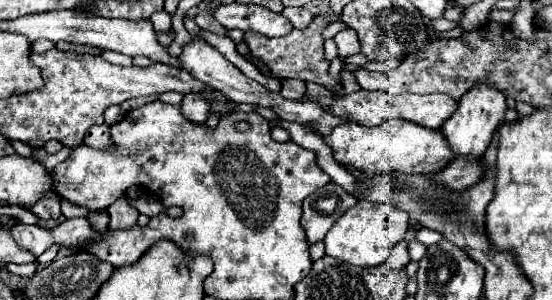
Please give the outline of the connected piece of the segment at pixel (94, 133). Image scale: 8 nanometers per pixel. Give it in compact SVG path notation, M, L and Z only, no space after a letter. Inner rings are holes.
M99 124L99 126L89 128L83 144L87 144L89 148L95 148L95 150L107 150L107 148L111 148L109 126L107 124Z

